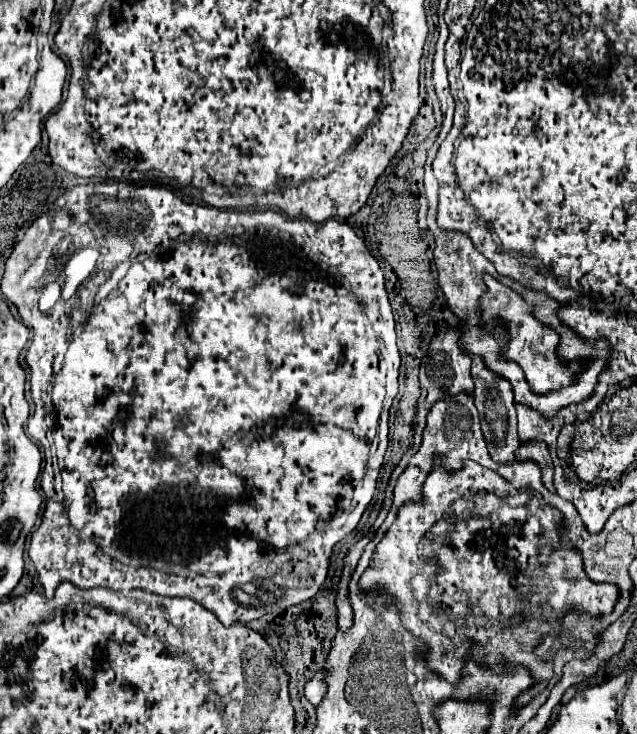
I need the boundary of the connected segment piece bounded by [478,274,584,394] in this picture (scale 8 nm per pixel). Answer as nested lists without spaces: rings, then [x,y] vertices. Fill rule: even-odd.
[[[484,274],[484,282],[486,282],[486,292],[482,294],[482,298],[478,302],[480,328],[486,334],[494,334],[496,326],[500,326],[500,324],[506,326],[508,342],[502,348],[500,356],[508,362],[516,362],[524,370],[524,376],[526,376],[534,394],[558,392],[560,388],[572,384],[572,380],[576,380],[576,372],[580,372],[580,368],[584,368],[584,360],[562,360],[562,358],[558,358],[560,334],[554,328],[550,328],[548,324],[540,322],[534,316],[534,308],[530,304],[526,304],[526,300],[518,292],[500,284],[498,280],[494,280],[492,286],[488,286],[486,274]]]

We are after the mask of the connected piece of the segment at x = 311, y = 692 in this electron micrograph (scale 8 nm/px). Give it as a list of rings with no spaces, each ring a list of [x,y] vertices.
[[[320,670],[320,672],[316,672],[316,674],[306,682],[306,698],[308,698],[314,706],[318,706],[320,700],[324,698],[324,676],[326,676],[326,672]]]

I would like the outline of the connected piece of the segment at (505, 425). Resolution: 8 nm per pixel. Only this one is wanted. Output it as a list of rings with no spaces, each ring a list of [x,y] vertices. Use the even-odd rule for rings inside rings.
[[[472,356],[472,378],[474,378],[474,384],[476,384],[474,404],[476,404],[478,414],[480,414],[480,424],[482,424],[486,444],[488,444],[488,454],[498,464],[512,464],[514,462],[514,452],[520,446],[518,434],[516,434],[516,408],[514,408],[512,386],[504,378],[490,372],[484,366],[480,356]]]

